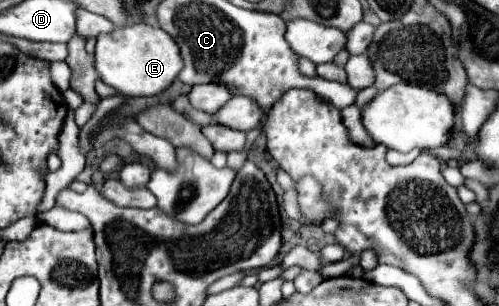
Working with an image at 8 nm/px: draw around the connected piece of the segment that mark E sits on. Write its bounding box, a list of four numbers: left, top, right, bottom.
[95,23,183,97]

